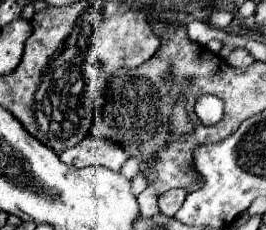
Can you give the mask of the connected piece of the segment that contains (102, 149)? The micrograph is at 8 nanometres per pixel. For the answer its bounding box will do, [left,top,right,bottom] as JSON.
[60,138,128,170]

